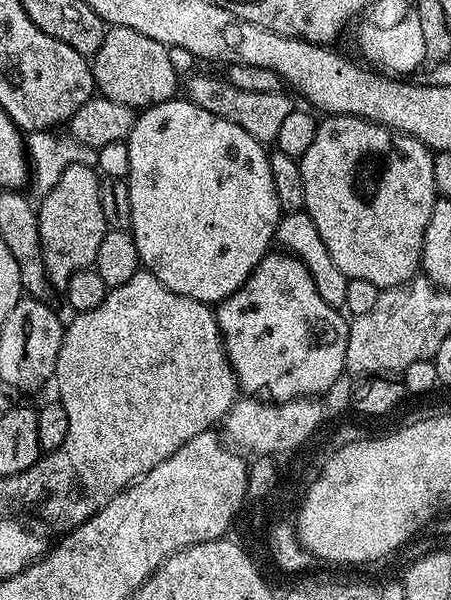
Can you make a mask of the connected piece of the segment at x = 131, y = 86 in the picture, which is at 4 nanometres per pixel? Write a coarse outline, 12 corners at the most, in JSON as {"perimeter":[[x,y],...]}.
{"perimeter":[[109,26],[91,55],[96,93],[144,108],[172,102],[169,47]]}

